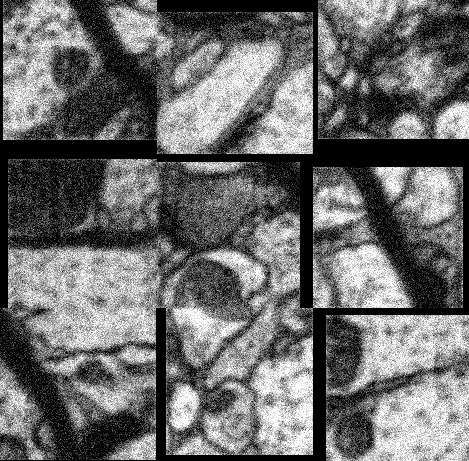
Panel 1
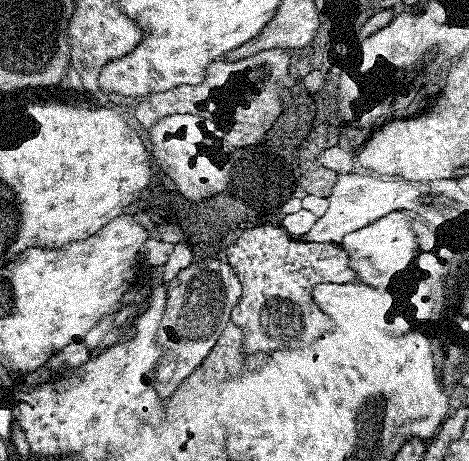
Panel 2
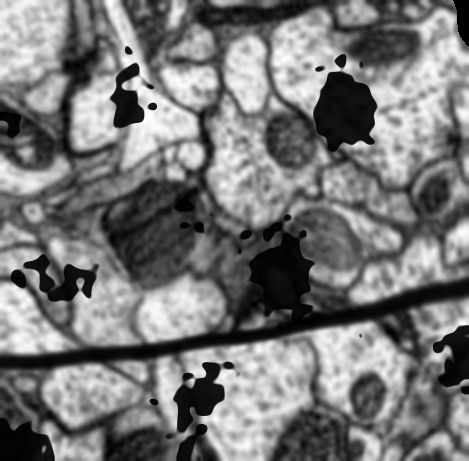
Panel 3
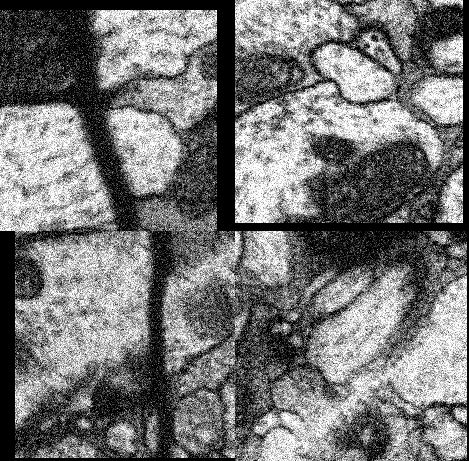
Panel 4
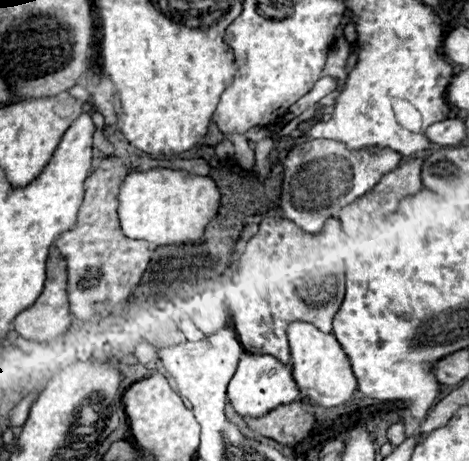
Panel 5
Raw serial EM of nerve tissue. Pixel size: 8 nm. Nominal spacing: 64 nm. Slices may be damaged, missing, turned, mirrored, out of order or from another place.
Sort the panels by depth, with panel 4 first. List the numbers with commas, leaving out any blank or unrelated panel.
4, 1, 2, 5, 3

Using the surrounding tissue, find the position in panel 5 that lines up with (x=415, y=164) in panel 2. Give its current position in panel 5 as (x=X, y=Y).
(x=178, y=423)

